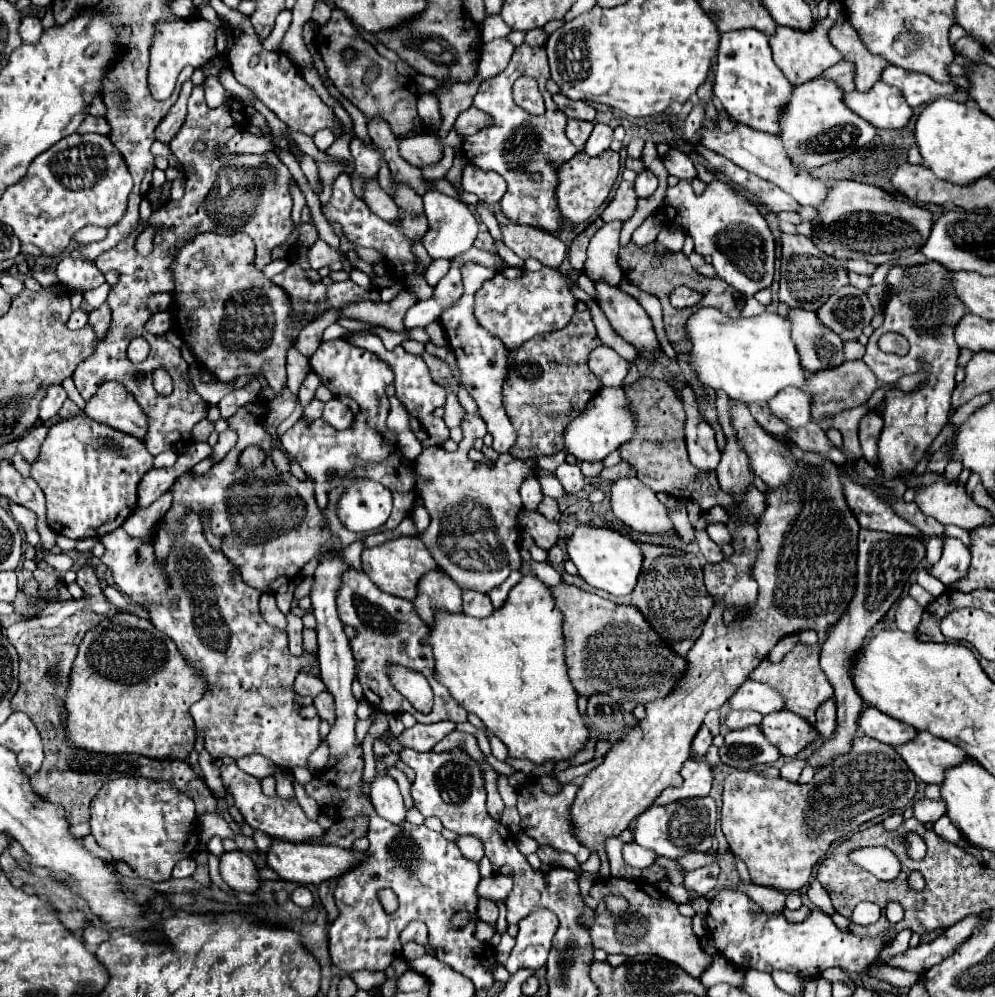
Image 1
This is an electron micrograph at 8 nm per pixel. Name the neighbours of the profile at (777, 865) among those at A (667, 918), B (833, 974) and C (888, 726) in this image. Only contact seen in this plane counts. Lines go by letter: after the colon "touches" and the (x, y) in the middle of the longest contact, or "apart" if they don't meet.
A: apart
B: apart
C: touches (876, 739)

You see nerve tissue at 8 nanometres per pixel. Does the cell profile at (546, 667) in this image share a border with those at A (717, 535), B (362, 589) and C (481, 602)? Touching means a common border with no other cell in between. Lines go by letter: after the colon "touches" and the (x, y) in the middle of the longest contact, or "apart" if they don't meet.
A: apart
B: touches (438, 681)
C: touches (477, 617)

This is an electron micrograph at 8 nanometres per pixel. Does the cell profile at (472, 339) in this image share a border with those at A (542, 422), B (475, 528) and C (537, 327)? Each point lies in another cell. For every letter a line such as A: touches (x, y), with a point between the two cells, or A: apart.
A: touches (503, 405)
B: touches (484, 422)
C: touches (479, 323)

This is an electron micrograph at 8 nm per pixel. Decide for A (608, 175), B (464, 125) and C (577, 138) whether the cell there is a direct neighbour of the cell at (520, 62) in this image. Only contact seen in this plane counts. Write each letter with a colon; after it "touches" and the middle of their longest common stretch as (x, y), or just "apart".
A: touches (555, 185)
B: touches (483, 114)
C: touches (568, 137)

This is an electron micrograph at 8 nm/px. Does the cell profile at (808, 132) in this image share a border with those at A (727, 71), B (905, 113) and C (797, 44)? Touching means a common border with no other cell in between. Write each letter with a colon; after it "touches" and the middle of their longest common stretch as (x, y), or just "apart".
A: touches (780, 110)
B: touches (856, 113)
C: touches (806, 81)

